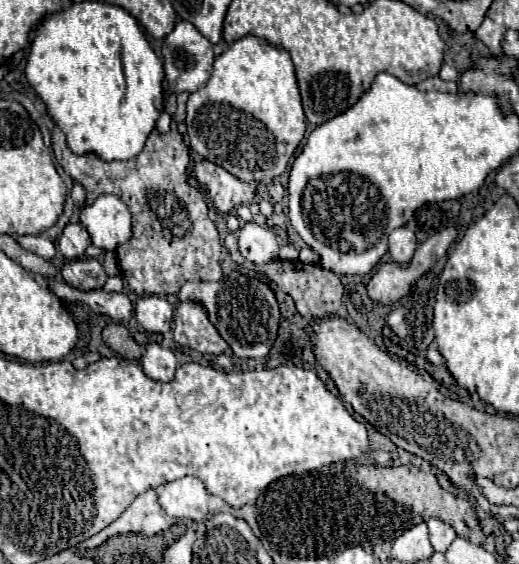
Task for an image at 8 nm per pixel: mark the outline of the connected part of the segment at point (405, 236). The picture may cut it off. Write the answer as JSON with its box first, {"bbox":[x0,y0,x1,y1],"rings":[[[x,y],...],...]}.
{"bbox":[390,226,418,264],"rings":[[[402,226],[402,228],[396,228],[392,234],[390,234],[390,254],[392,258],[398,262],[398,264],[406,264],[412,260],[414,256],[414,250],[416,250],[418,242],[416,242],[416,236],[410,228]]]}

